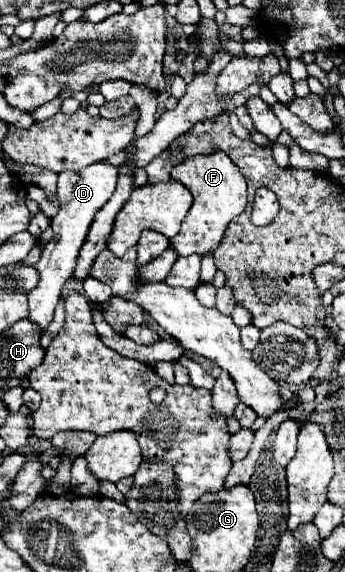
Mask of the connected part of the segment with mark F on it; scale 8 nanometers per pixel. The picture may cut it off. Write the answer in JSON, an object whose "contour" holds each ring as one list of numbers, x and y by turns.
{"contour":[[222,150,208,156,198,154,186,158,182,164,172,168,172,178,188,186,188,190,194,196,194,204,182,222,182,230,170,242,180,256,188,254,204,256,206,252,212,252,220,244,230,220,246,208,246,180,236,168,236,164,230,160,230,156]]}

